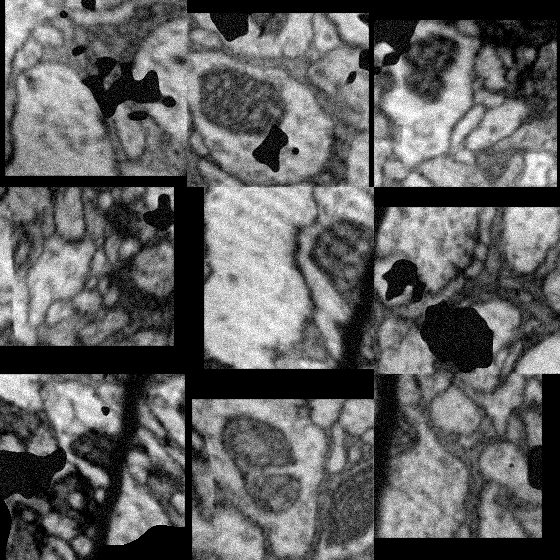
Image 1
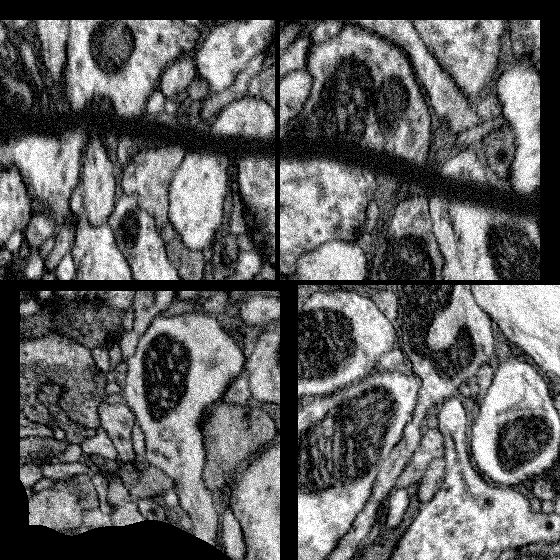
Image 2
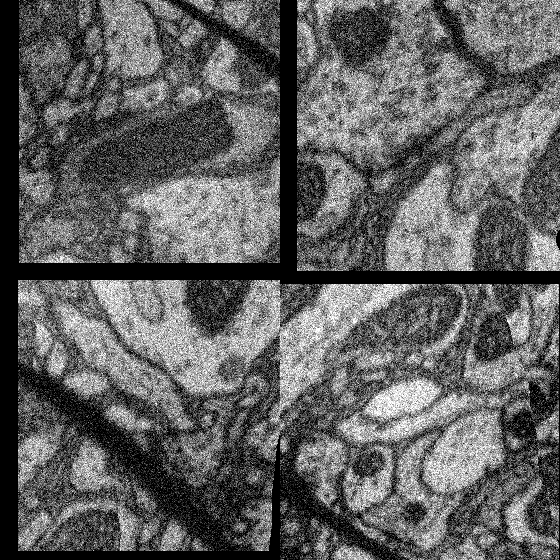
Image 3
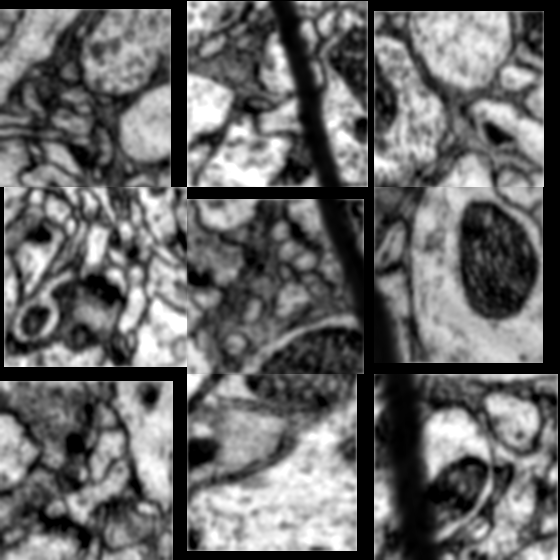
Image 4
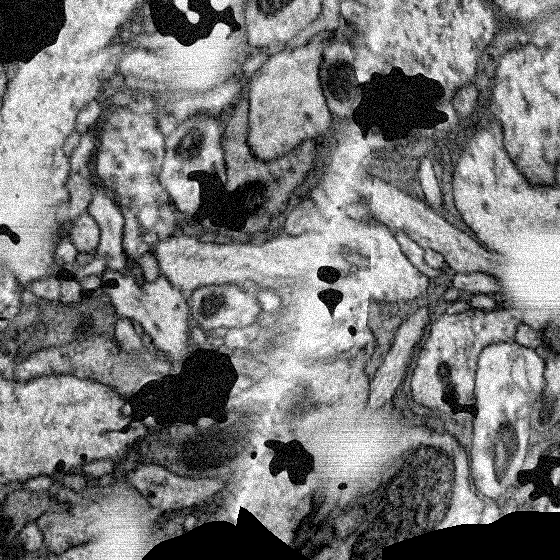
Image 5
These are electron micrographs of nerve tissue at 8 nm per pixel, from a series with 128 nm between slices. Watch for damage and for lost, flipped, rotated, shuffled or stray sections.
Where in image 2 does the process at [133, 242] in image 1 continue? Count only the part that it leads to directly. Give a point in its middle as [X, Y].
[35, 268]

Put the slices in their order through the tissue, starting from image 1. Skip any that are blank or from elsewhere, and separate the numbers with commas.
1, 2, 4, 3, 5

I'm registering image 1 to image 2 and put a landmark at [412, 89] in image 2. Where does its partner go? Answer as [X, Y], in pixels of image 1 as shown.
[147, 41]

